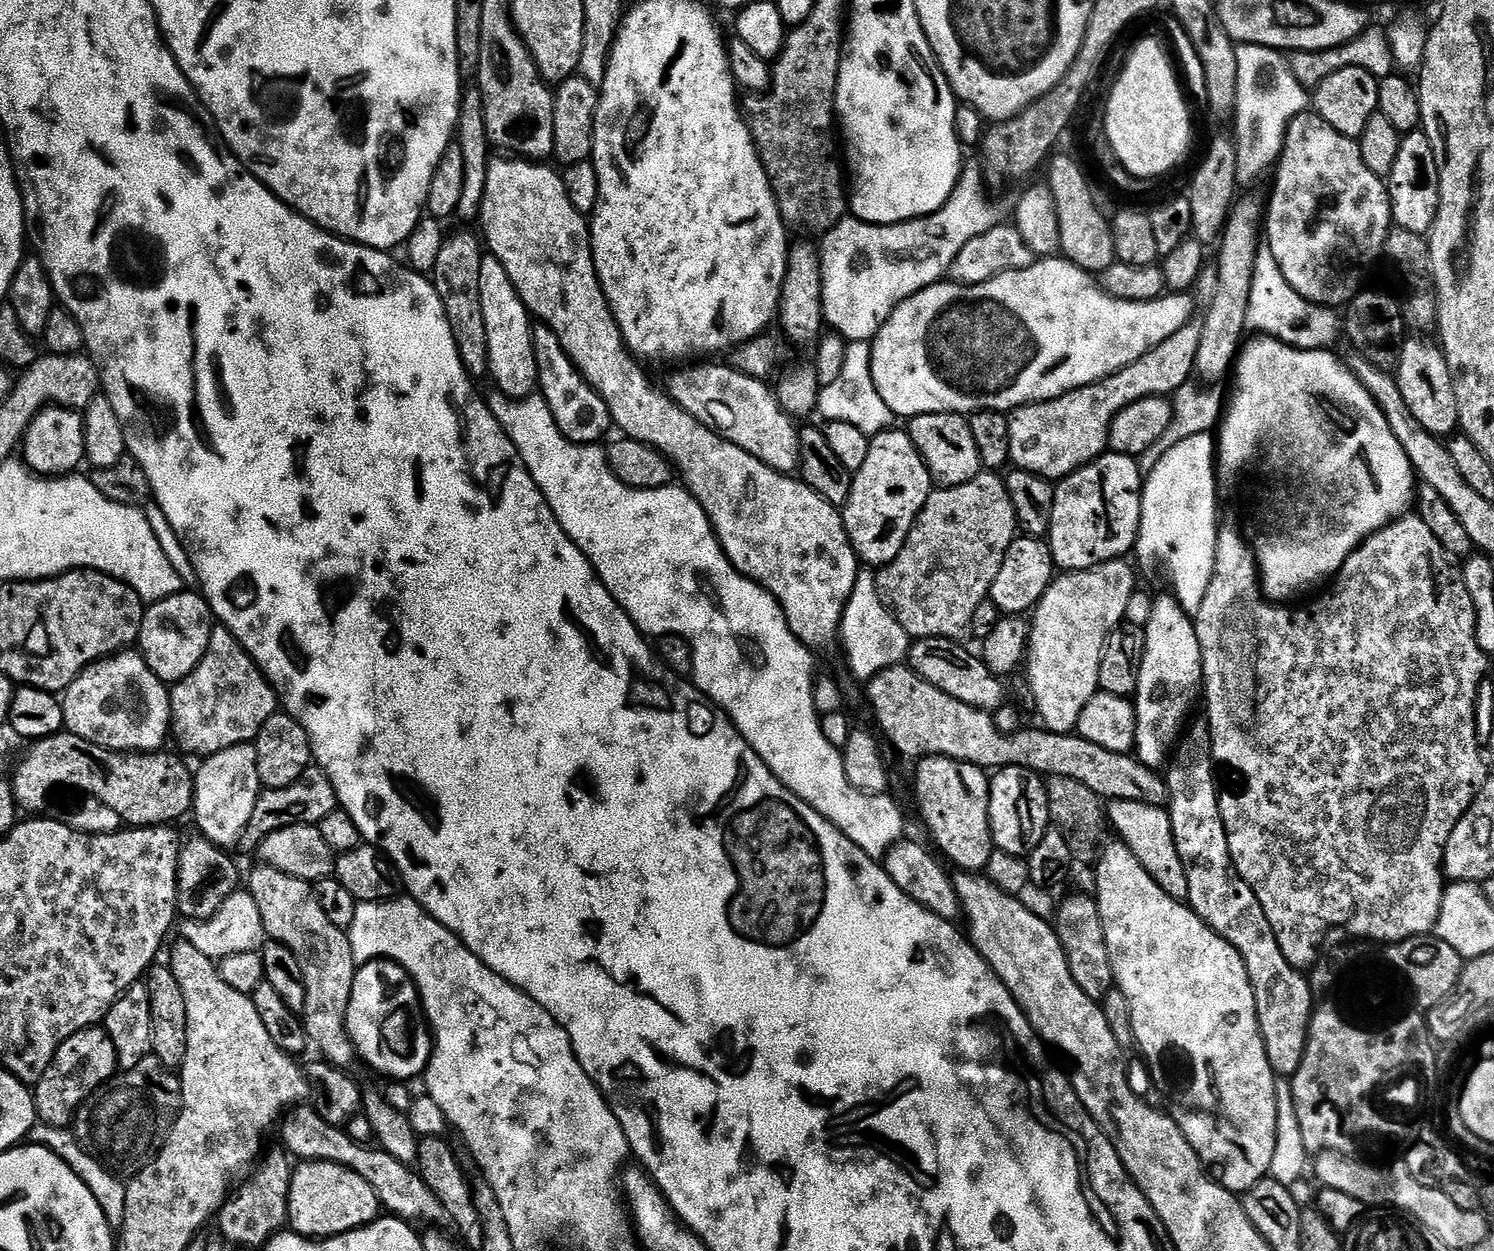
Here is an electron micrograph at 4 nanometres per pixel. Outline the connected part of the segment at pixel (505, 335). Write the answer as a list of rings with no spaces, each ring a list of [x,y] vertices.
[[[490,254],[480,257],[478,286],[478,303],[488,351],[487,375],[492,376],[503,395],[513,400],[522,400],[525,396],[533,395],[538,388],[530,313],[514,290],[502,264]]]

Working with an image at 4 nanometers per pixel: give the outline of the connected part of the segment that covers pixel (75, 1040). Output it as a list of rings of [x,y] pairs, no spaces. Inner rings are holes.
[[[103,1027],[84,1028],[66,1038],[34,1086],[32,1093],[37,1117],[49,1127],[67,1127],[76,1110],[101,1085],[111,1080],[117,1070],[116,1051]]]

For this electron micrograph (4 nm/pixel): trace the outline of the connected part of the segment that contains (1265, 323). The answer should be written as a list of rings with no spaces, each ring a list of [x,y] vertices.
[[[1264,250],[1252,265],[1252,285],[1248,298],[1247,327],[1253,333],[1273,336],[1291,348],[1323,348],[1332,346],[1340,336],[1340,316],[1335,307],[1314,304],[1288,285],[1271,252]]]

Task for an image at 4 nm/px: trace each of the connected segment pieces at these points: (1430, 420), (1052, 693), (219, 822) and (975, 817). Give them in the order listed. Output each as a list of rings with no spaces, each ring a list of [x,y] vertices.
[[[1412,338],[1401,346],[1400,361],[1396,364],[1394,375],[1398,390],[1402,390],[1402,399],[1410,406],[1410,414],[1422,422],[1422,426],[1431,436],[1448,438],[1457,431],[1460,411],[1456,405],[1454,382],[1443,351],[1435,343],[1427,344],[1427,339]]]
[[[1127,559],[1108,560],[1087,572],[1060,574],[1030,613],[1026,651],[1028,688],[1049,732],[1071,733],[1078,718],[1100,687],[1100,663],[1110,632],[1121,627],[1126,602],[1138,590],[1136,572]]]
[[[251,743],[232,746],[205,757],[193,777],[193,818],[201,837],[219,848],[235,847],[253,816],[261,789],[257,777],[256,747]]]
[[[925,756],[917,764],[920,765],[916,768],[916,804],[933,842],[940,847],[939,855],[953,869],[960,868],[956,870],[961,873],[983,873],[994,851],[988,825],[990,780],[985,769],[948,756]]]

